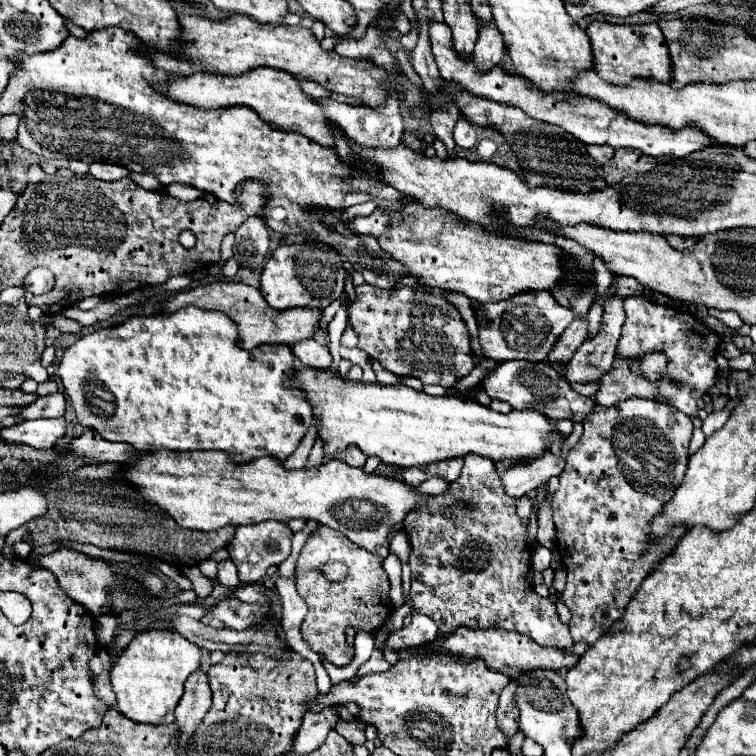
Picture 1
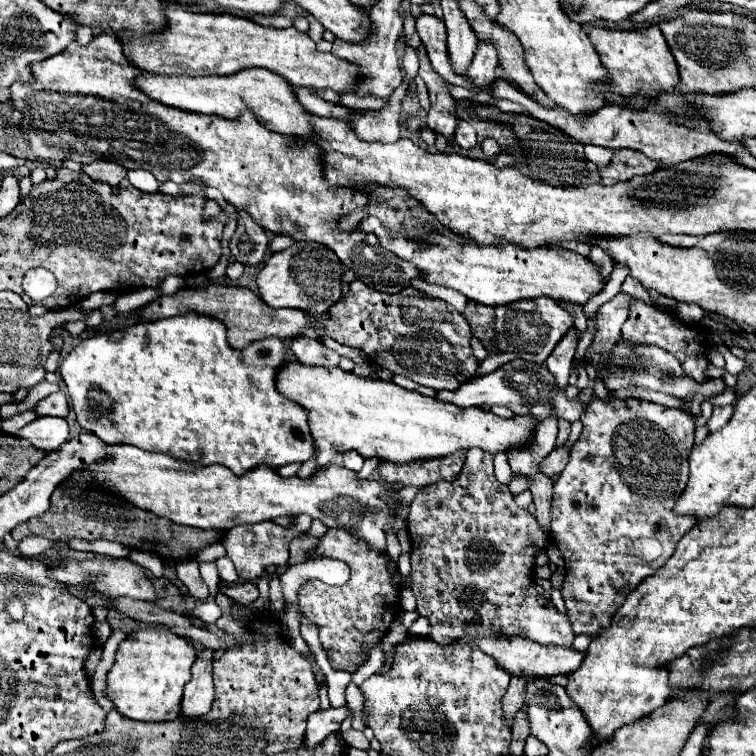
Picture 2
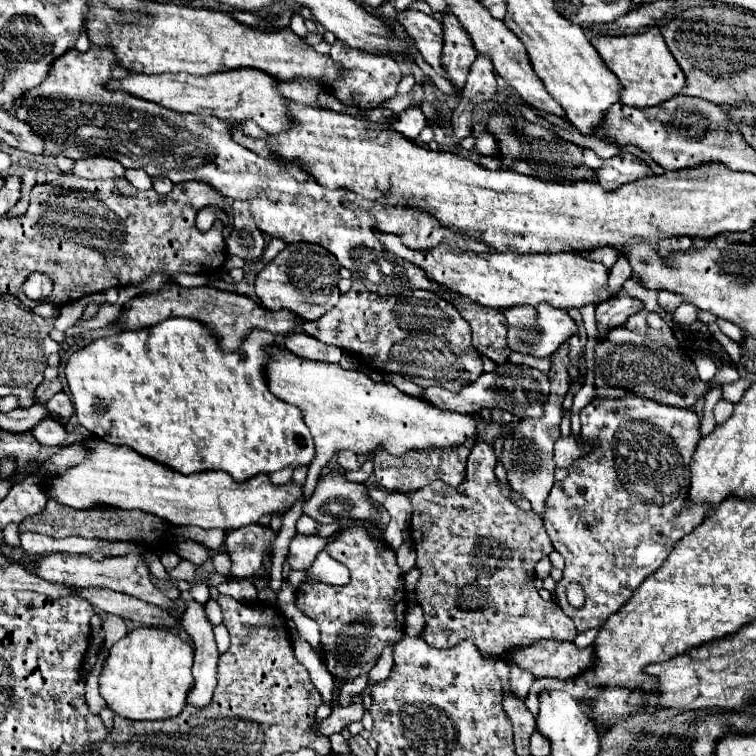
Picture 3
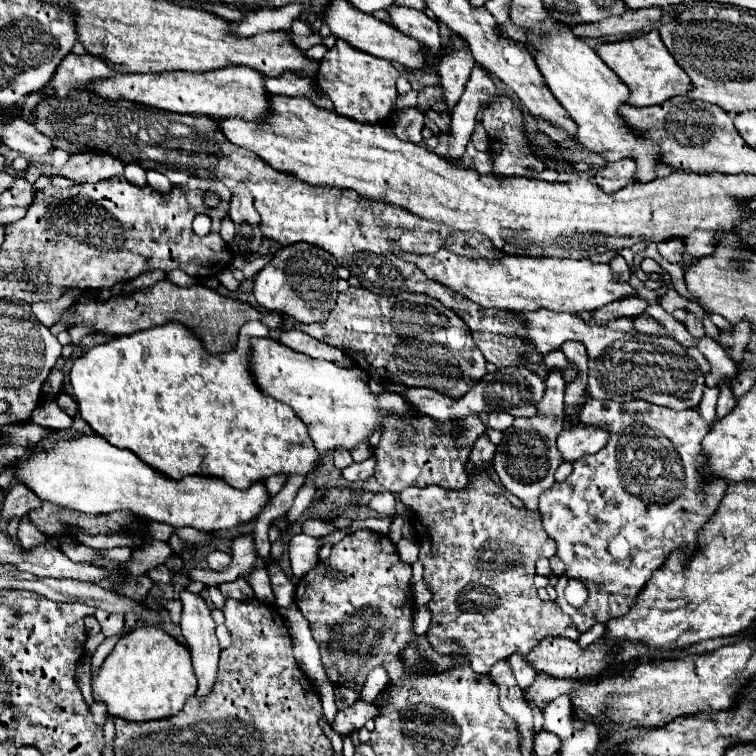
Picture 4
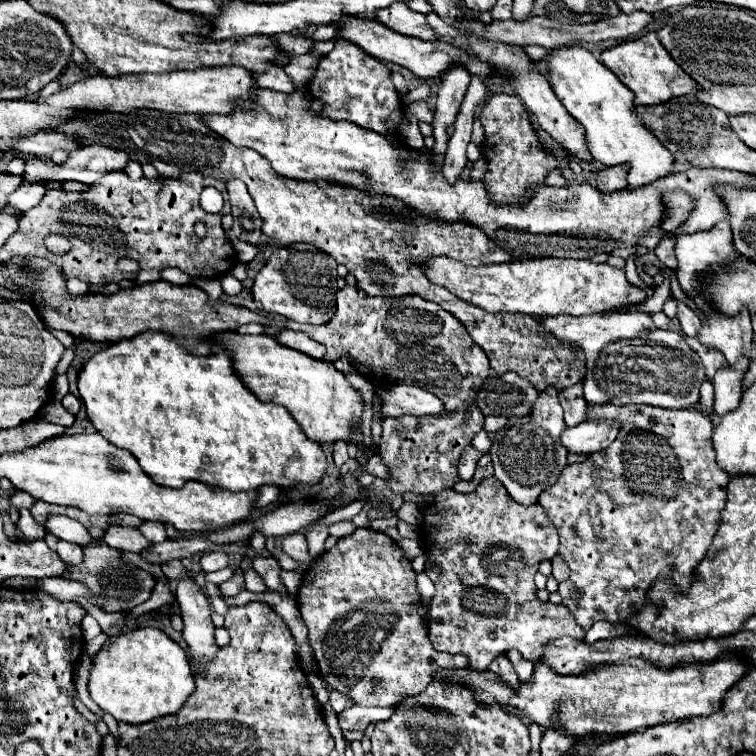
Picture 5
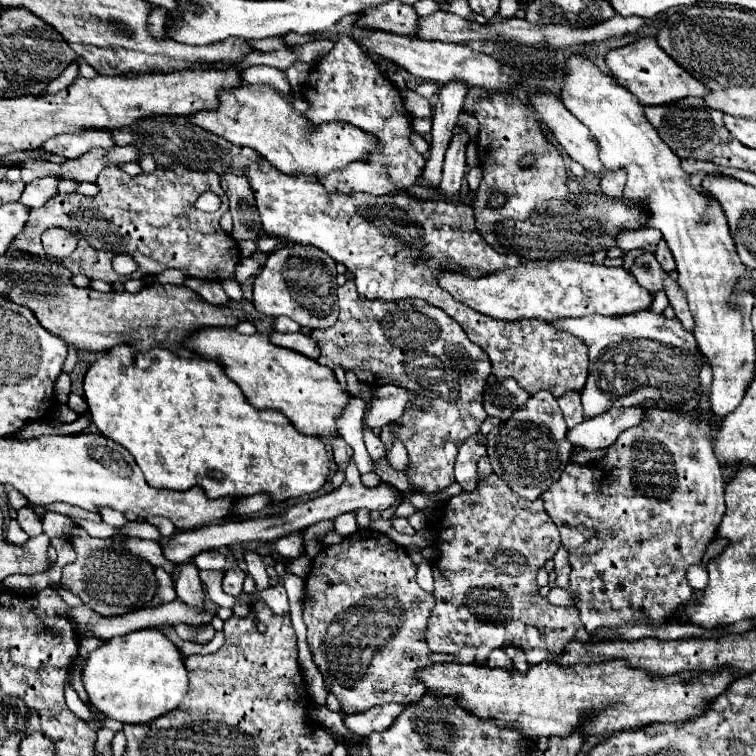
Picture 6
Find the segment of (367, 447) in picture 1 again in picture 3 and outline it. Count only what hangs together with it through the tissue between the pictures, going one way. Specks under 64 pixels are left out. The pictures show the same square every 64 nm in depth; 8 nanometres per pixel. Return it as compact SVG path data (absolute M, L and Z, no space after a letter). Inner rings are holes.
M270 348L268 352L272 354L272 360L268 362L270 390L276 392L280 400L302 410L304 422L314 436L316 456L310 462L304 492L312 492L322 468L340 450L352 450L364 456L384 450L392 456L406 456L408 452L456 448L468 440L494 446L498 438L506 438L510 434L508 424L484 420L480 414L440 410L428 400L408 396L388 382L374 382L364 372L344 370L340 364L300 360L298 356L292 356L292 352L280 348Z

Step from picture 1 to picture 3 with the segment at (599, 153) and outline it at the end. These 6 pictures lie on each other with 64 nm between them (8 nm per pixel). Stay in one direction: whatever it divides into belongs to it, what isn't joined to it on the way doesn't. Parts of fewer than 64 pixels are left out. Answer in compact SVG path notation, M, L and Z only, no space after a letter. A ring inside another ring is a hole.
M586 148L583 151L583 166L596 170L600 168L604 160L599 157L592 149Z

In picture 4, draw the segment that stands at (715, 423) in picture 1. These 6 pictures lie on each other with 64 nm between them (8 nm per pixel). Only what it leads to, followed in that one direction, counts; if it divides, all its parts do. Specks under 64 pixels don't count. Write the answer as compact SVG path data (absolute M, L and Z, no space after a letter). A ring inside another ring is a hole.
M722 382L722 384L718 384L718 388L720 388L720 396L718 396L718 404L716 404L716 414L720 420L734 408L736 400L730 394L730 382Z

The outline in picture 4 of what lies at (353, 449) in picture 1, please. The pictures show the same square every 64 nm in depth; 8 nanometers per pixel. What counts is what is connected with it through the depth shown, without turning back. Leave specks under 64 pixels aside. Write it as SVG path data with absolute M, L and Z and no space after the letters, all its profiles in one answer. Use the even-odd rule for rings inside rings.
M336 448L336 450L334 450L334 466L342 470L342 468L346 468L346 466L350 466L350 464L354 464L352 454L350 454L348 450L344 450L344 448Z

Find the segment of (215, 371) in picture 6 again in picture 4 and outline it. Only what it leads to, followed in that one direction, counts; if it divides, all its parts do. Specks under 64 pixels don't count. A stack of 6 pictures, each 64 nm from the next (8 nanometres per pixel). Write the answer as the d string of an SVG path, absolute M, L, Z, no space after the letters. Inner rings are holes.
M168 322L156 328L140 330L136 334L128 336L114 336L104 344L98 344L90 348L86 354L80 358L74 358L74 364L70 368L70 382L74 388L76 404L80 404L80 418L102 438L106 438L112 446L116 448L128 448L132 450L142 462L150 464L154 470L170 476L170 478L184 478L190 474L200 474L200 476L218 476L224 478L230 486L234 488L248 488L250 484L258 480L266 480L272 474L308 474L318 460L318 452L314 448L314 442L306 430L306 426L298 420L296 412L282 404L276 402L272 396L264 394L252 376L252 364L250 364L250 350L232 350L226 354L210 354L202 340L196 338L196 334L182 322Z

